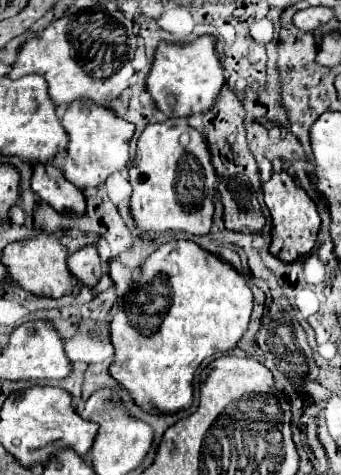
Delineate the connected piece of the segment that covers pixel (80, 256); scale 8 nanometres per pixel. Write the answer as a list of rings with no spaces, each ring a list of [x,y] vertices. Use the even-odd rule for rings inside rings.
[[[88,245],[72,253],[68,257],[68,269],[76,277],[76,281],[80,281],[82,285],[96,287],[96,283],[102,277],[102,263],[96,247]]]

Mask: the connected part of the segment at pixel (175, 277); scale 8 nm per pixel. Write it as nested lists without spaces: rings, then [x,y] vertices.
[[[178,239],[178,241],[164,243],[160,247],[160,275],[166,277],[168,285],[172,285],[172,303],[168,307],[168,313],[162,317],[160,327],[150,339],[148,337],[138,339],[136,363],[132,361],[134,357],[118,349],[112,365],[108,367],[108,373],[116,379],[120,387],[124,387],[130,393],[132,401],[142,411],[176,413],[180,409],[190,407],[192,403],[192,375],[196,373],[198,365],[210,355],[230,351],[246,333],[254,299],[244,275],[240,275],[236,269],[232,269],[228,263],[224,263],[216,255],[200,249],[194,241]]]

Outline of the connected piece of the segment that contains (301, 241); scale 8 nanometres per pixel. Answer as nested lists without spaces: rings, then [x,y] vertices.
[[[286,171],[274,173],[270,181],[262,185],[264,189],[264,201],[272,217],[272,243],[270,243],[270,253],[278,257],[284,263],[292,263],[312,251],[318,239],[318,229],[320,229],[320,215],[316,211],[314,201],[306,195],[304,189],[298,187],[296,179],[290,177]]]

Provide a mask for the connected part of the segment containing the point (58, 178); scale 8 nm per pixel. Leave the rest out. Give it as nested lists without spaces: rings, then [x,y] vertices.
[[[50,163],[34,165],[32,191],[58,213],[84,215],[86,211],[86,199],[82,191],[76,189],[70,181],[66,181],[60,169]]]

